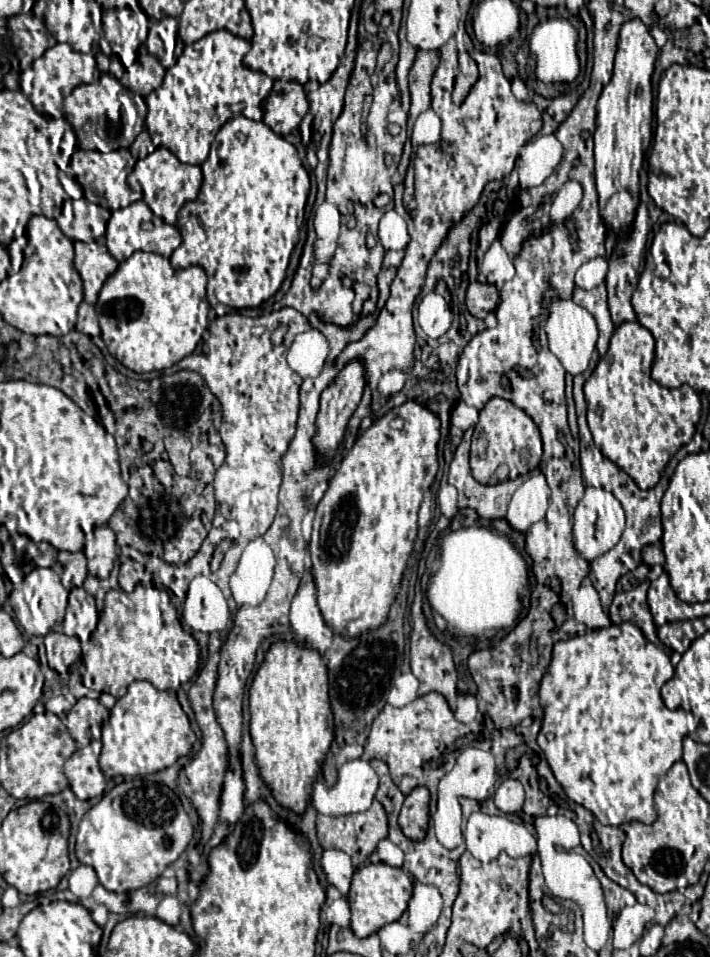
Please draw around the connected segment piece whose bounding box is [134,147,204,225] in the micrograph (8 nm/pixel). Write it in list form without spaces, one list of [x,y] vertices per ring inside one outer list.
[[[158,147],[154,153],[150,153],[148,157],[140,159],[134,165],[134,175],[138,177],[140,185],[142,185],[142,193],[144,193],[144,201],[146,205],[150,205],[150,209],[162,217],[166,223],[176,223],[178,211],[194,201],[198,197],[198,191],[202,187],[202,169],[198,165],[184,165],[178,161],[178,157],[168,151],[166,147]]]

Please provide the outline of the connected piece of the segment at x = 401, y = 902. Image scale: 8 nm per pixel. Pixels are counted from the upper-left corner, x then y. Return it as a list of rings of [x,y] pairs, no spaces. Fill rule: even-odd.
[[[368,863],[358,869],[352,877],[352,887],[348,893],[348,903],[352,909],[352,931],[356,937],[368,937],[380,927],[398,921],[406,911],[406,905],[412,897],[412,879],[404,869],[386,865],[386,863]]]

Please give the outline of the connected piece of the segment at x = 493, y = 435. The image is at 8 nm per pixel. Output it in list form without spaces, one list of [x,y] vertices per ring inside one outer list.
[[[492,397],[480,411],[480,421],[474,427],[470,467],[476,481],[482,485],[494,485],[504,479],[516,479],[538,467],[542,457],[540,431],[534,421],[518,409],[512,401],[502,397]]]

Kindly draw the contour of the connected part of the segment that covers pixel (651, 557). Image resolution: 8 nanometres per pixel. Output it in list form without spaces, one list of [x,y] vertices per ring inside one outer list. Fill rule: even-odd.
[[[648,545],[646,549],[642,549],[642,559],[644,559],[644,563],[646,565],[660,565],[660,567],[664,567],[666,565],[666,559],[664,559],[664,553],[662,553],[662,549],[658,547],[658,545]]]

